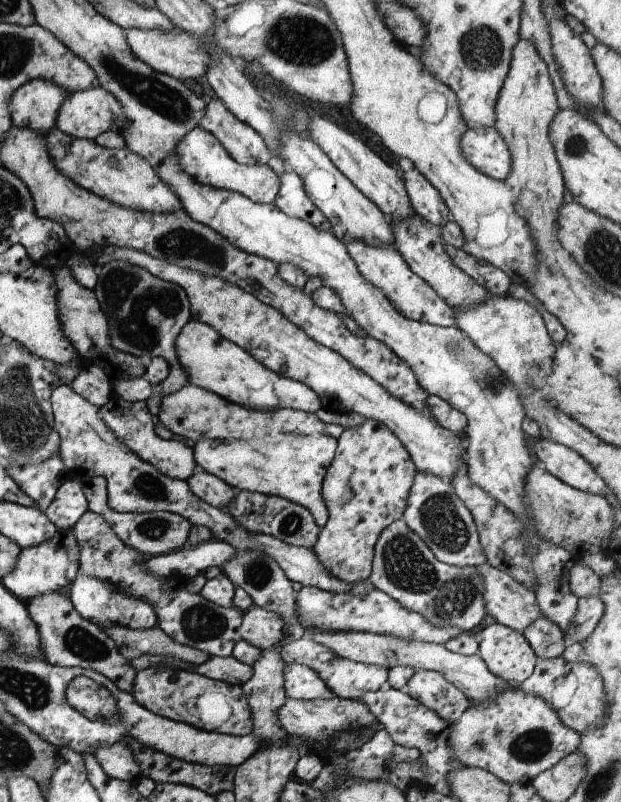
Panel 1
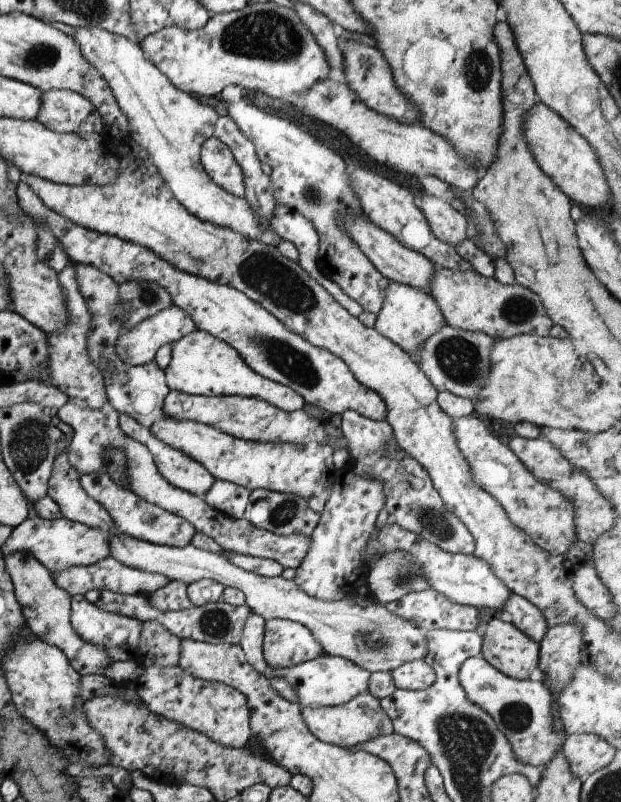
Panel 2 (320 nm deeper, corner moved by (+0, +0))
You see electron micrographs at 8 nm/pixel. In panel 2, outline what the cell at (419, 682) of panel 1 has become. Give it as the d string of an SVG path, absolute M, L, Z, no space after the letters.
M413 660L390 672L395 689L421 691L435 682L435 668L429 662Z

